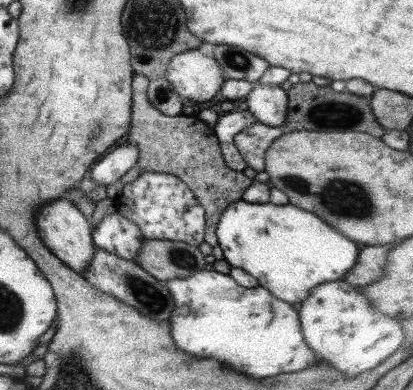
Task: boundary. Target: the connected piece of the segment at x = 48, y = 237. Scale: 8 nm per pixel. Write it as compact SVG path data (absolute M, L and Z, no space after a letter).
M61 198L42 206L36 213L35 222L37 234L49 252L53 253L53 256L56 256L71 271L81 275L91 262L94 253L89 219L83 216L71 202Z

